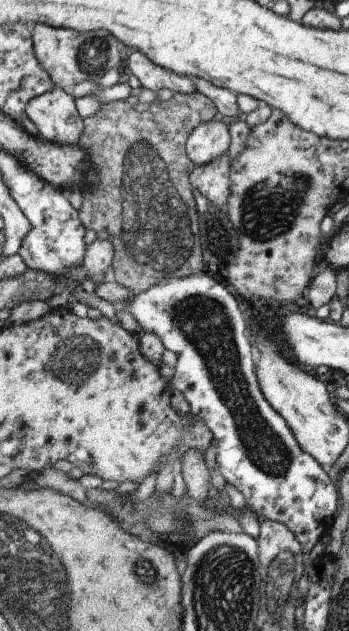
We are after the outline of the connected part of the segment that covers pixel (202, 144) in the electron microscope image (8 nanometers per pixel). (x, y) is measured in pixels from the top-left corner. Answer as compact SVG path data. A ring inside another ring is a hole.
M209 120L203 122L189 138L187 142L187 154L193 164L205 166L211 160L219 158L229 150L231 144L231 134L229 126L225 126L219 120Z

